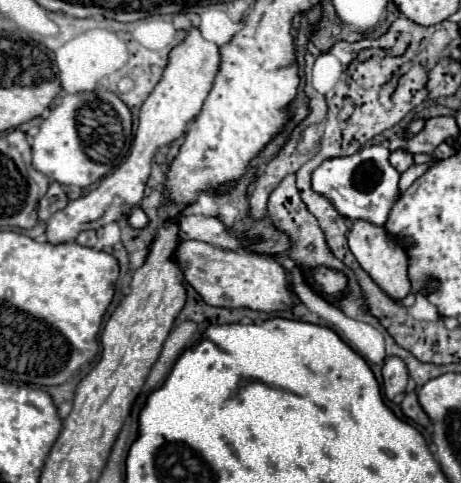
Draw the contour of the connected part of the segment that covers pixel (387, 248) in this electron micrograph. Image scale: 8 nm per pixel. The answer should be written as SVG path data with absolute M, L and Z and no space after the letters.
M356 220L348 234L348 244L360 266L392 300L404 300L412 292L412 284L408 278L408 254L390 236L386 236L384 228L374 226L366 220Z

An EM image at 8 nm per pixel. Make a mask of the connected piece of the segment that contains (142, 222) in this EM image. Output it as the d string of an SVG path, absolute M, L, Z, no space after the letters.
M136 206L136 208L132 208L130 214L128 214L128 222L130 222L130 226L134 226L134 228L144 228L144 226L148 224L148 218L146 218L146 214Z

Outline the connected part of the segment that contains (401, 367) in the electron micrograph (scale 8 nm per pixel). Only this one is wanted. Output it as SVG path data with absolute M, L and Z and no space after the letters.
M388 356L382 368L384 394L388 400L394 400L398 394L404 394L408 382L408 368L398 356Z

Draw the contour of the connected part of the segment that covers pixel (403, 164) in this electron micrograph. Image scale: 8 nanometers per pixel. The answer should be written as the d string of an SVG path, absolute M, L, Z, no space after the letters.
M396 150L390 154L390 162L392 166L398 170L398 172L406 172L406 168L410 168L414 162L412 162L412 154L406 154L402 150Z

